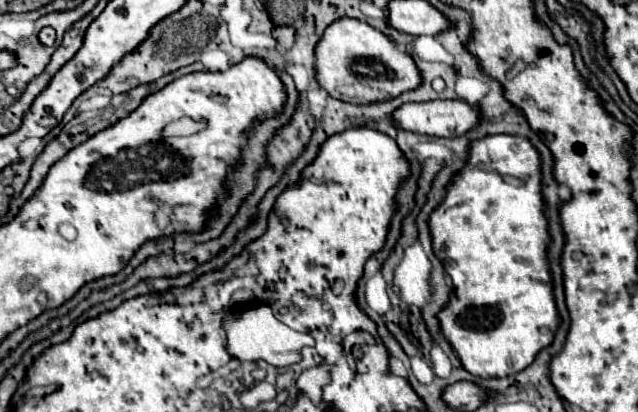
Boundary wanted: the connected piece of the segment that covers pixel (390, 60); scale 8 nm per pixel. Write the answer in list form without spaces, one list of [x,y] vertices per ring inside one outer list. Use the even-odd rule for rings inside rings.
[[[340,18],[326,26],[320,42],[316,44],[316,80],[320,88],[326,90],[332,98],[354,104],[360,104],[360,100],[388,100],[400,96],[406,90],[418,88],[422,82],[414,66],[414,60],[406,52],[398,52],[396,44],[388,36],[356,18]],[[356,84],[362,86],[362,90],[378,90],[380,94],[372,96],[364,92],[362,98],[346,94],[346,88]]]

